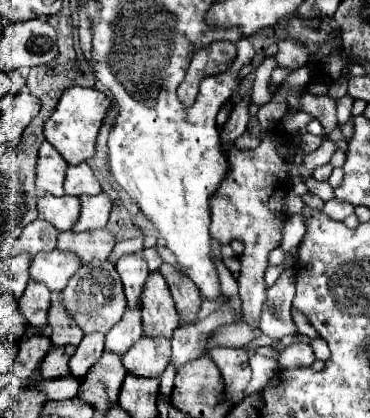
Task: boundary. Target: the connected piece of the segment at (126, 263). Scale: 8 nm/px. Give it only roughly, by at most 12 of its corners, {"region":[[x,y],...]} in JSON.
{"region":[[138,253],[118,259],[128,311],[142,307],[146,261]]}

